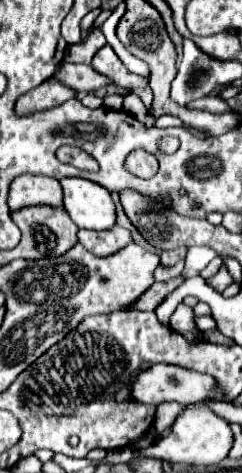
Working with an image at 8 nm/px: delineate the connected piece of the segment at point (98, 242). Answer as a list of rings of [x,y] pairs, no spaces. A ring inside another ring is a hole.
[[[114,226],[110,230],[78,230],[78,242],[96,256],[108,256],[110,252],[118,252],[120,248],[132,242],[132,236],[122,226]]]

